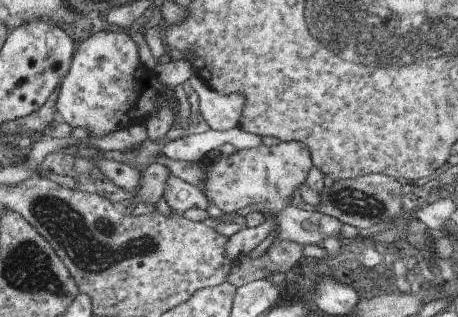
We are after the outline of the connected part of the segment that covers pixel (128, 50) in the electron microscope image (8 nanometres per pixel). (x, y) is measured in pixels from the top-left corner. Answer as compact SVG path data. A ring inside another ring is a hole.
M99 31L80 44L74 53L70 72L58 88L58 100L56 100L58 117L72 128L78 128L78 126L86 128L88 138L106 138L133 121L144 121L154 116L162 104L174 106L178 116L179 103L172 92L172 87L160 82L156 75L140 62L138 45L132 36L119 31Z

